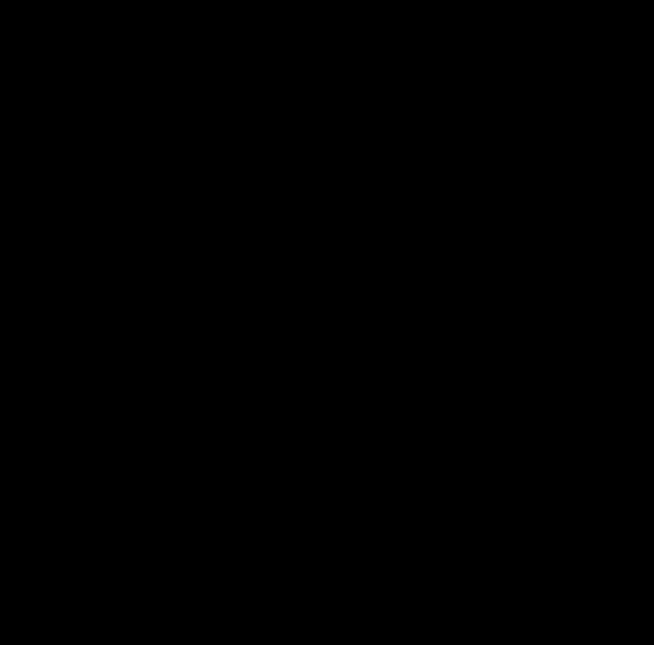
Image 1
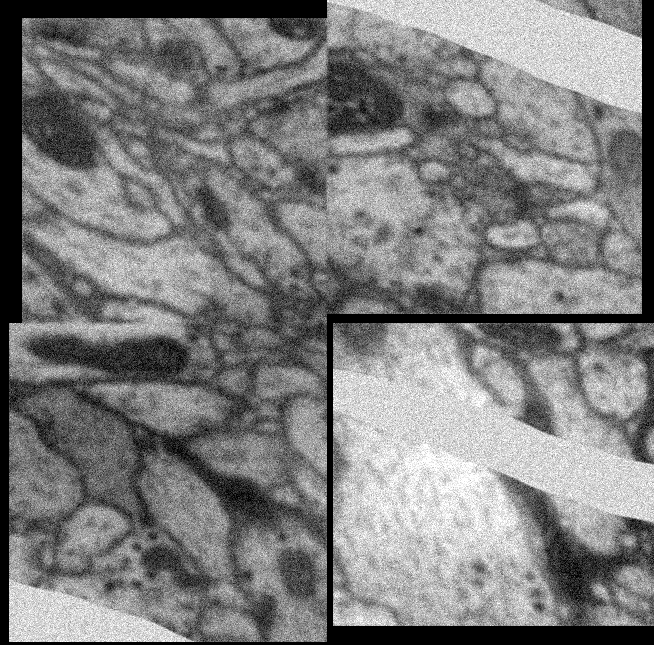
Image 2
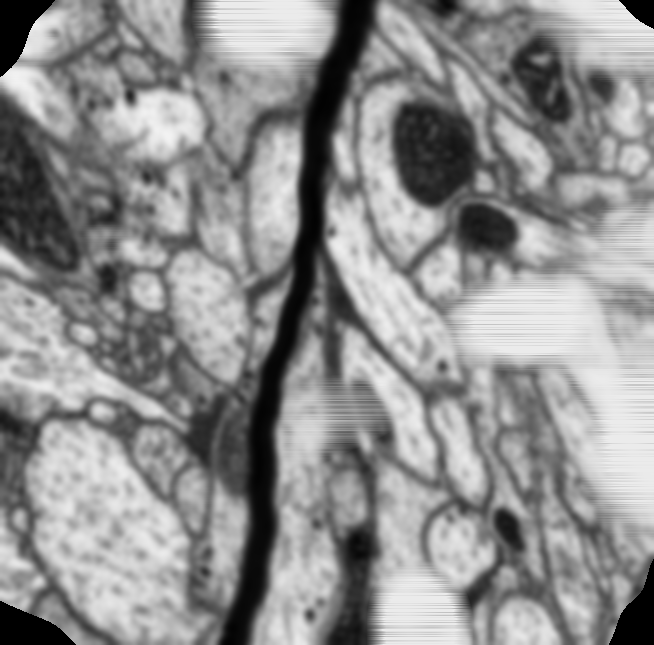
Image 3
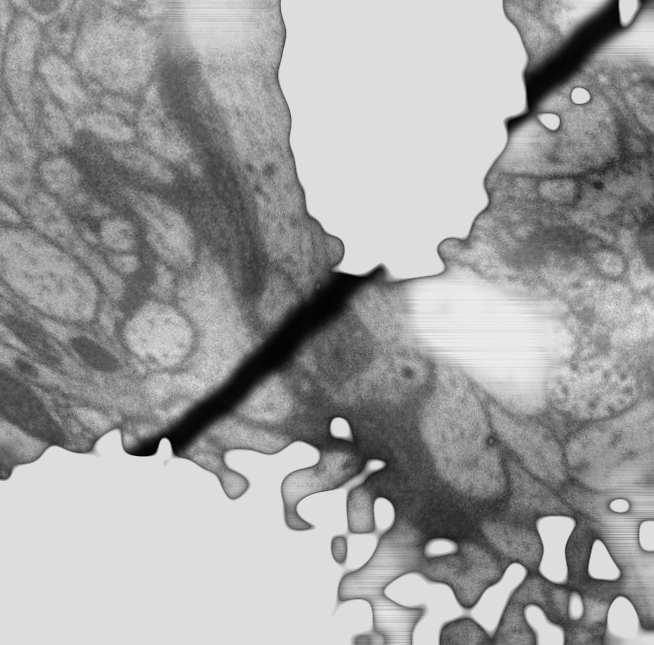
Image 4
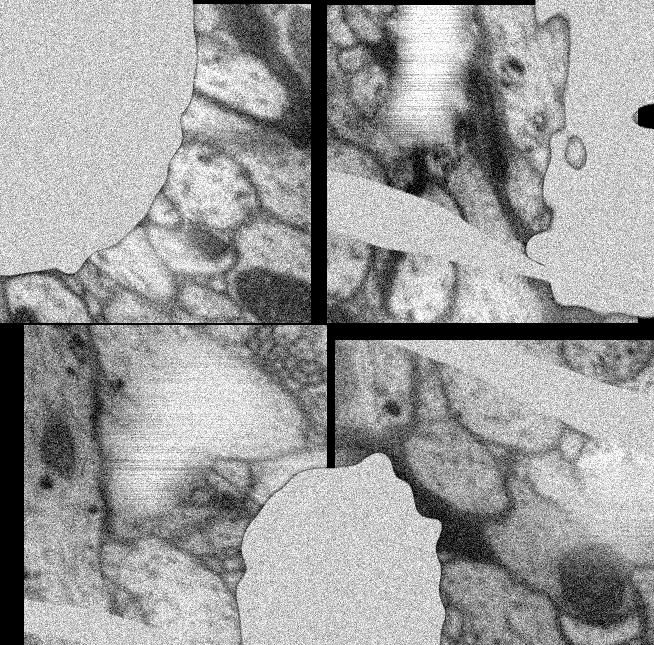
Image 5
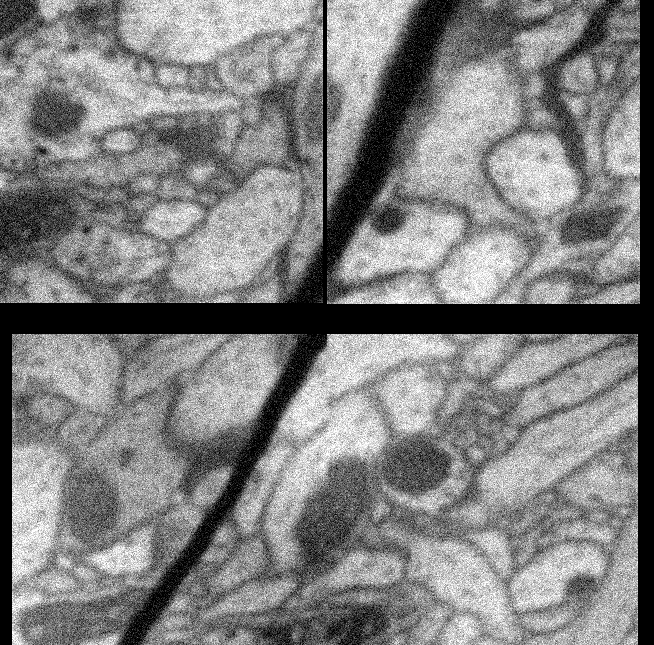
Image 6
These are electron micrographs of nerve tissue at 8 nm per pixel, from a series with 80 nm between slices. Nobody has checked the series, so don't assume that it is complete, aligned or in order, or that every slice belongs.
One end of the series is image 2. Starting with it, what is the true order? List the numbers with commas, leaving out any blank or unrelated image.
2, 3, 6, 4, 5

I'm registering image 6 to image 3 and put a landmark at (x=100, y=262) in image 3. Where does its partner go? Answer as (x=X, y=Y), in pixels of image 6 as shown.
(x=108, y=221)

